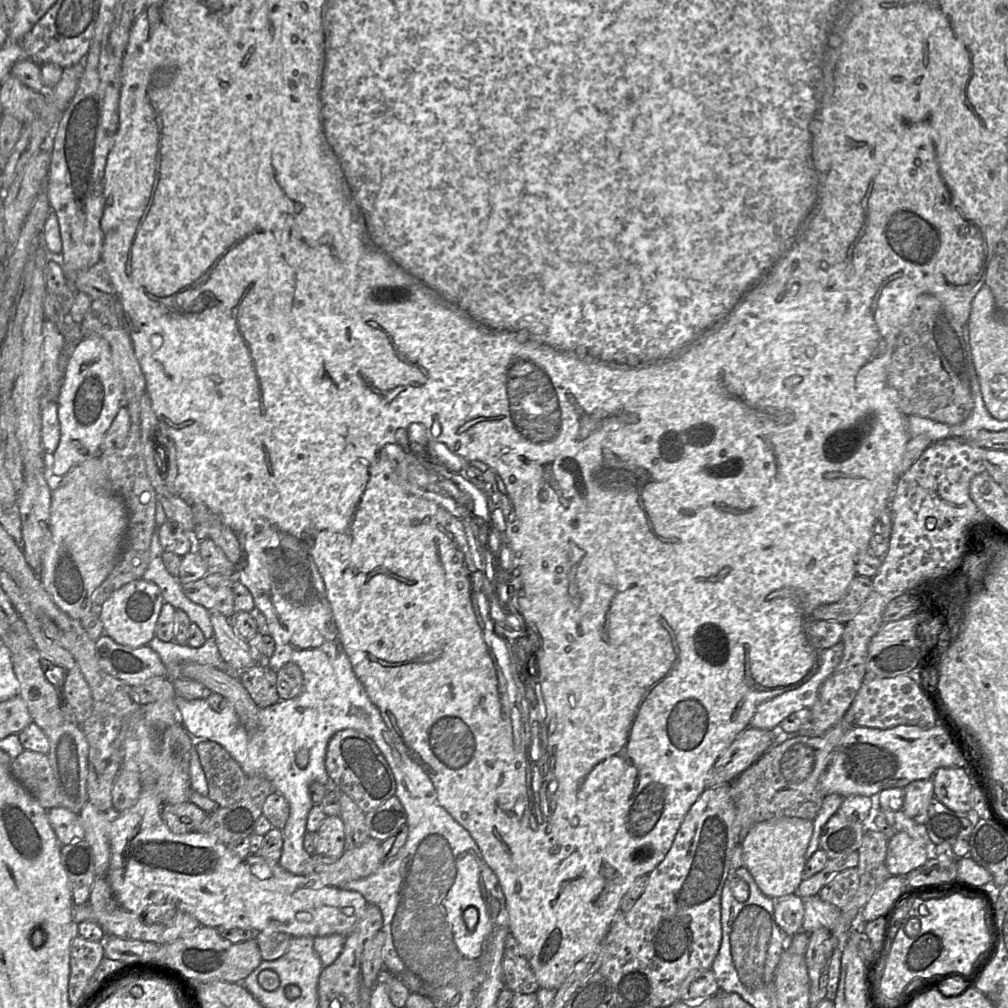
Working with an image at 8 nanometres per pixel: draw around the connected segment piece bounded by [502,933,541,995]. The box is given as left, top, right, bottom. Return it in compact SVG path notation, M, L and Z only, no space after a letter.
M511 933L506 938L502 967L505 988L514 994L533 994L541 988L523 949Z

